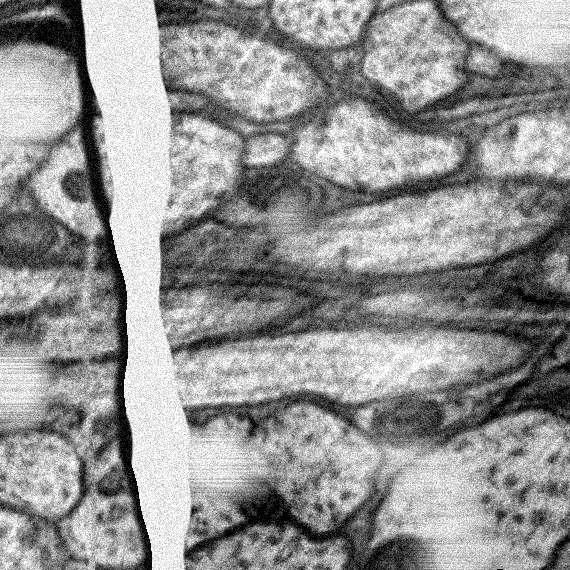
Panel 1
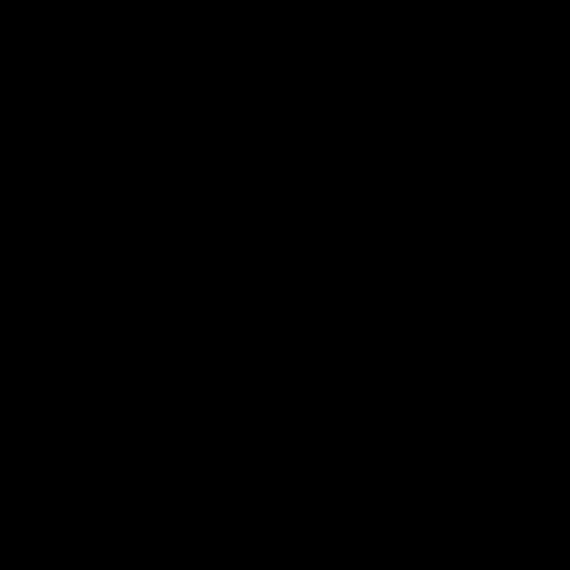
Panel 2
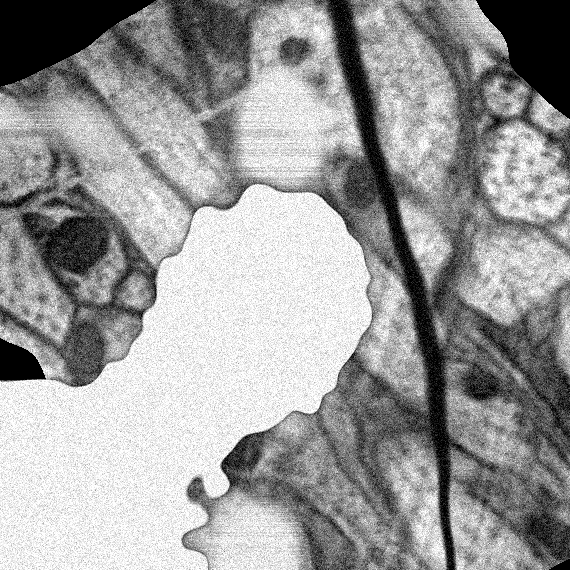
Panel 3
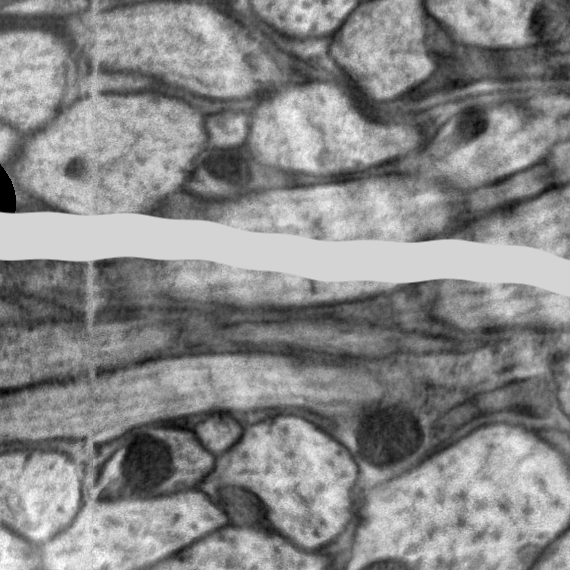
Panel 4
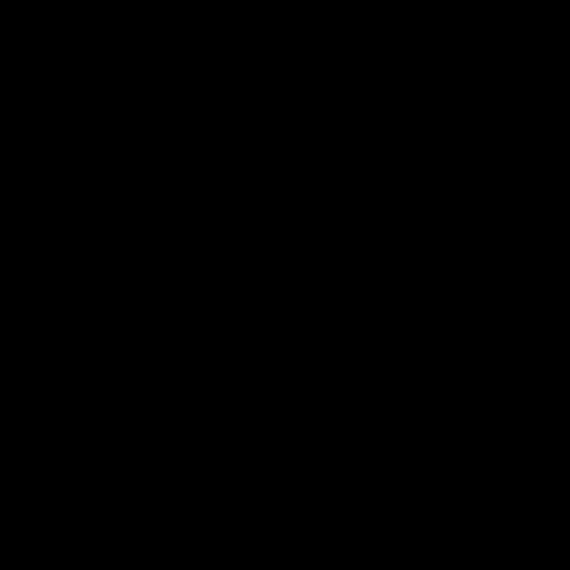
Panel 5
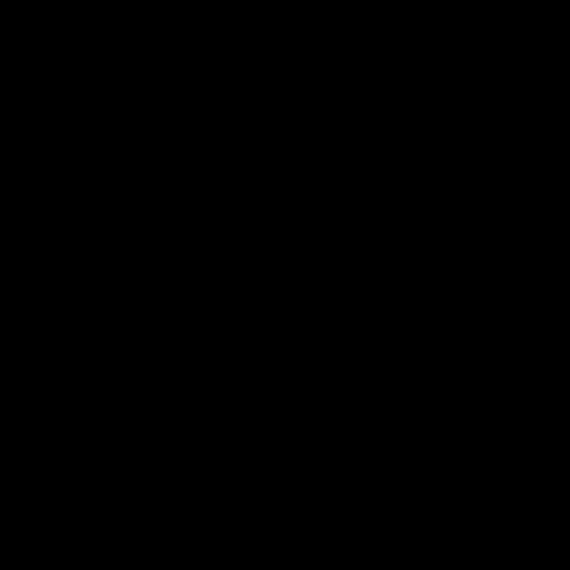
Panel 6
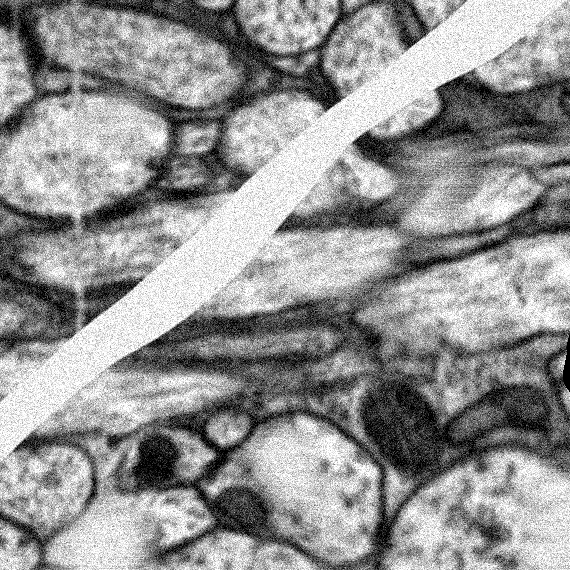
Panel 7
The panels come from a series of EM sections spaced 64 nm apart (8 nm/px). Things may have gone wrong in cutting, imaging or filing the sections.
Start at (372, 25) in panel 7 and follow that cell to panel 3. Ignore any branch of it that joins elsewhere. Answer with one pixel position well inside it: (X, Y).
(513, 270)

